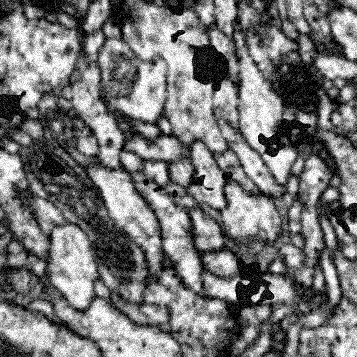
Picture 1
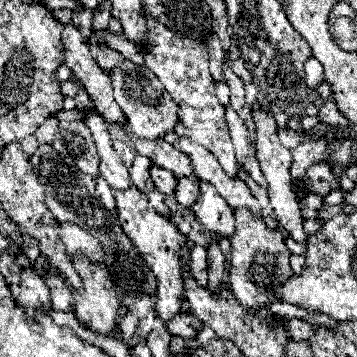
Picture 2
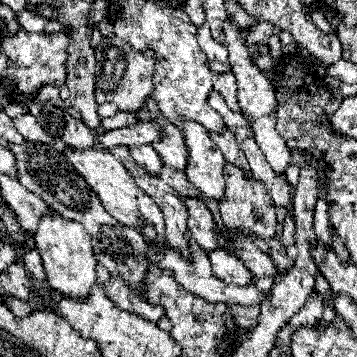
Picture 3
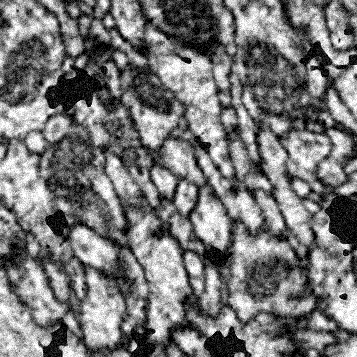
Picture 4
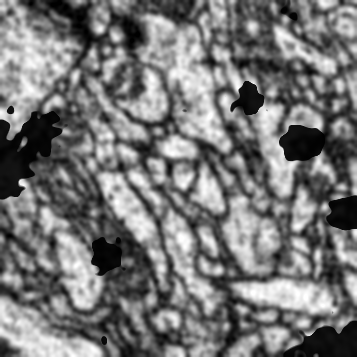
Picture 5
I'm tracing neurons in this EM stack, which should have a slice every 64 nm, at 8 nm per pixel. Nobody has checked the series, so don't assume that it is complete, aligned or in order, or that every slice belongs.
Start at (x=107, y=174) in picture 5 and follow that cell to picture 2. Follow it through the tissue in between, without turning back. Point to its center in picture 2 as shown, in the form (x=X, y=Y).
(x=163, y=247)

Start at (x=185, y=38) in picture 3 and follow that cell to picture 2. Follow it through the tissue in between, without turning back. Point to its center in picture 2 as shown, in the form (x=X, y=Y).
(x=183, y=67)

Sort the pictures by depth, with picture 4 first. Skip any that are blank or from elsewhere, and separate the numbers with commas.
4, 2, 5, 1, 3

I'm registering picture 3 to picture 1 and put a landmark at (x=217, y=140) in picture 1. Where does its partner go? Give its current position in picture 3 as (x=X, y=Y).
(x=223, y=129)

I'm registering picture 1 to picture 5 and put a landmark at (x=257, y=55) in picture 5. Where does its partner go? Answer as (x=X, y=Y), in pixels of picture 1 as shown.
(x=260, y=53)

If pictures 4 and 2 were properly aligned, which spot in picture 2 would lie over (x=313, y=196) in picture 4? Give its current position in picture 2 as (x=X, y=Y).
(x=308, y=200)

